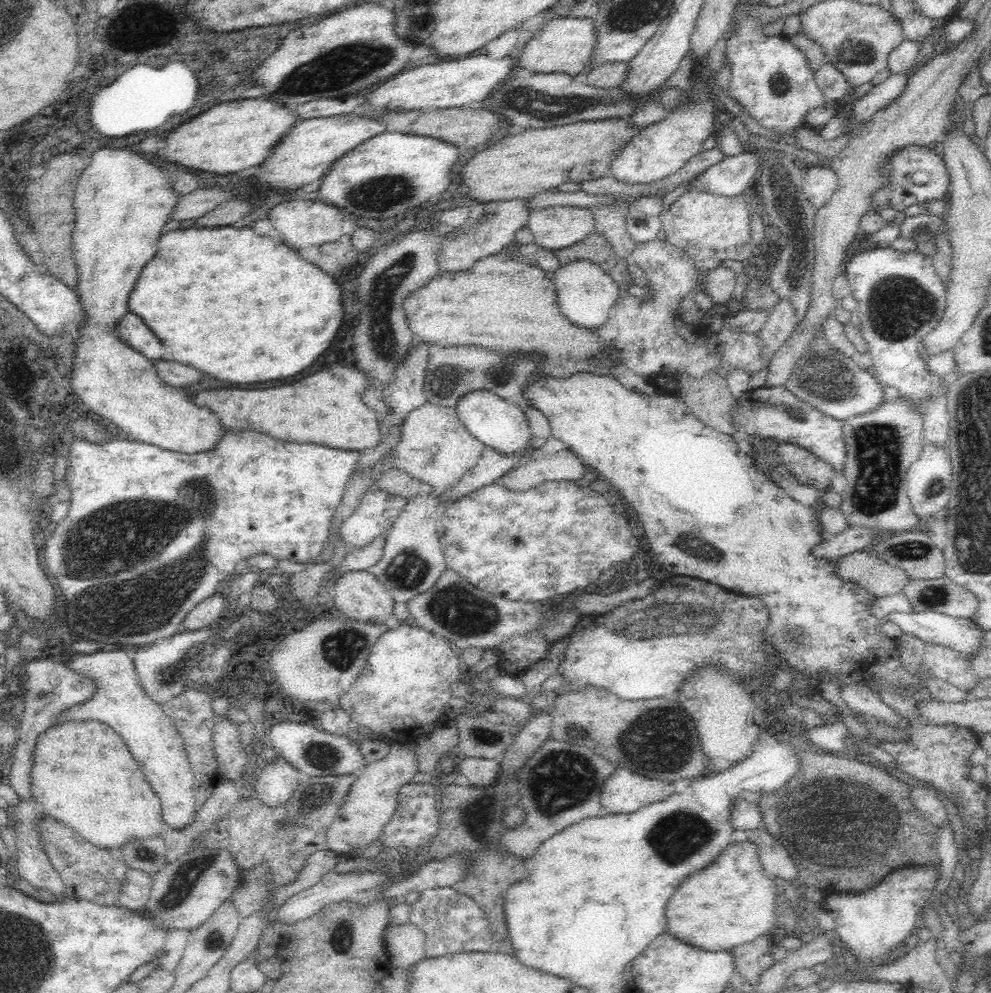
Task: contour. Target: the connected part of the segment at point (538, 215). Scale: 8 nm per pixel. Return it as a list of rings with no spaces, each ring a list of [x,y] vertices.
[[[550,206],[532,211],[527,227],[534,235],[535,244],[546,250],[572,246],[595,232],[592,210],[572,206]]]

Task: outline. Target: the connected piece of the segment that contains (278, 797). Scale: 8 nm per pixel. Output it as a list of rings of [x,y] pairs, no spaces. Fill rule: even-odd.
[[[282,758],[261,769],[256,776],[253,795],[270,808],[284,804],[301,783],[300,772]]]

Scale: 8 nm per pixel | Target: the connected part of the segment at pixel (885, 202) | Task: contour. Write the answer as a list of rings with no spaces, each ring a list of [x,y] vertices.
[[[918,145],[905,147],[885,160],[881,165],[881,176],[885,176],[889,182],[870,196],[871,211],[894,208],[898,212],[903,212],[917,203],[947,200],[948,188],[951,184],[941,150],[939,148],[931,150],[928,147],[918,147]]]

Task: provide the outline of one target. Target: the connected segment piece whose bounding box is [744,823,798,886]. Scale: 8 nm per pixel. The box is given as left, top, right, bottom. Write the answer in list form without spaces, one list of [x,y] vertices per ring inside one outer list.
[[[762,824],[754,830],[747,831],[744,836],[757,846],[759,859],[764,864],[766,874],[782,886],[786,884],[784,880],[788,880],[788,882],[798,880],[796,866],[790,860],[790,856],[786,854],[784,846],[778,840],[774,840]]]

